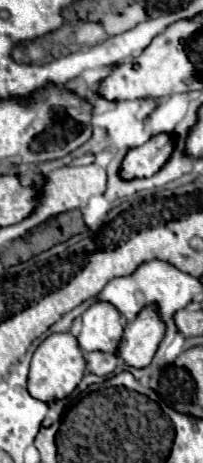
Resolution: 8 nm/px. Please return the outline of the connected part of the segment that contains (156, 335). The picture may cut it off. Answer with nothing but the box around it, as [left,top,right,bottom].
[117,305,165,367]

